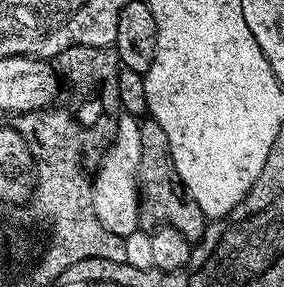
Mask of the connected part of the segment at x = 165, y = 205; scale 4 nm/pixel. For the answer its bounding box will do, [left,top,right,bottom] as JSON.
[138,118,208,242]

